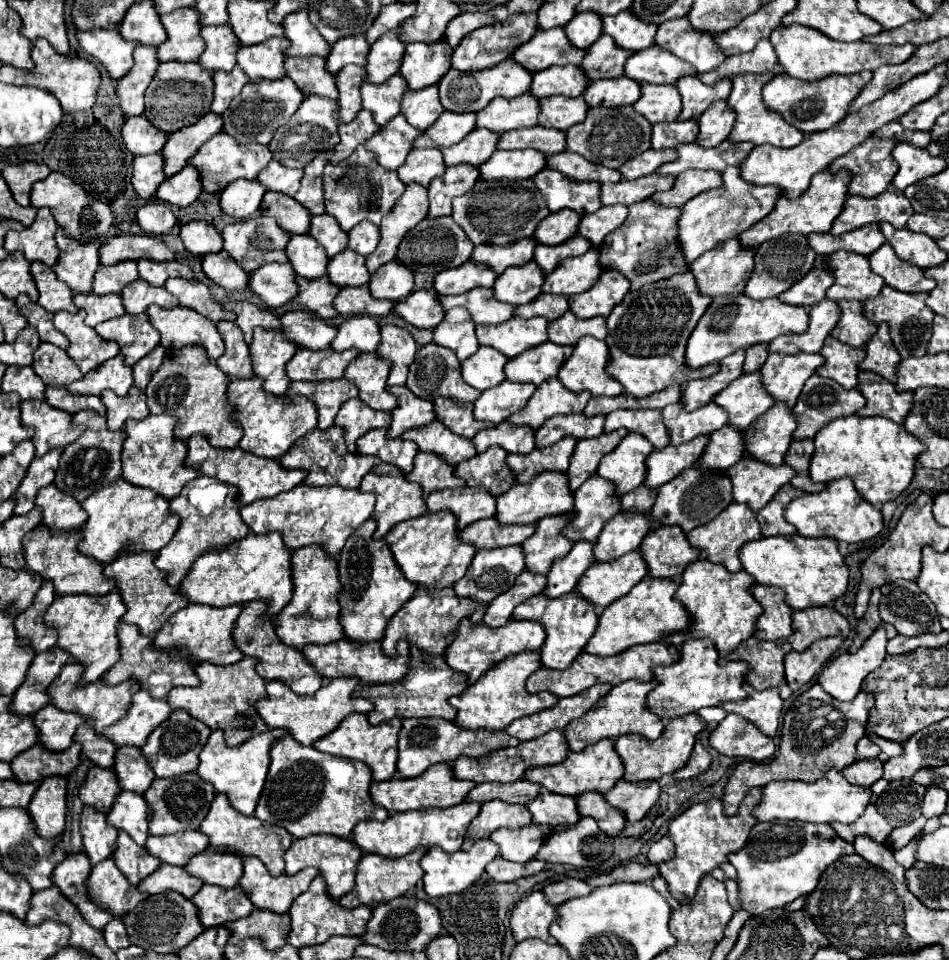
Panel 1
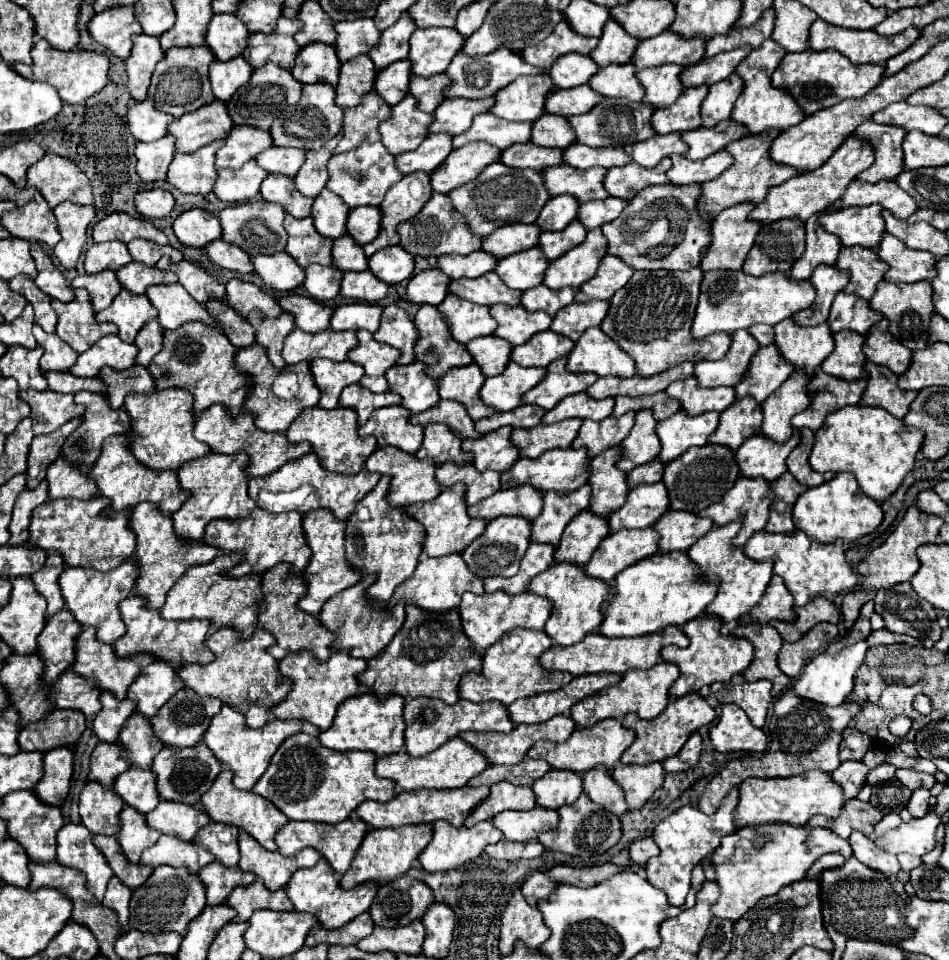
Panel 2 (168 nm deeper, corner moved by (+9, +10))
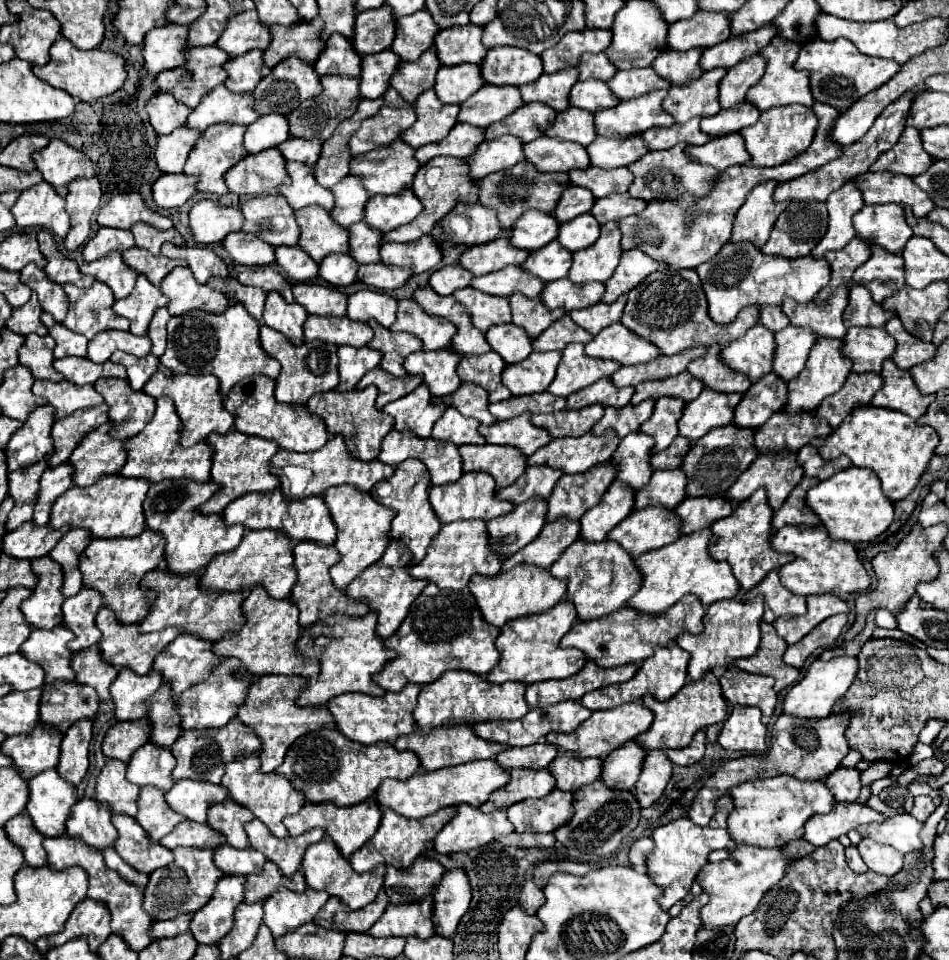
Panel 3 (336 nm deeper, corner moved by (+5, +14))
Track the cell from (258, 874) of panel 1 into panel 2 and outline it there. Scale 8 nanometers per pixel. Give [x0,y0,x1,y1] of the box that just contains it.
[239,833,319,893]

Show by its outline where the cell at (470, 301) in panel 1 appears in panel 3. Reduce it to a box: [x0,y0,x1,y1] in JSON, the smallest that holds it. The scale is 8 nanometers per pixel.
[471,265,545,297]

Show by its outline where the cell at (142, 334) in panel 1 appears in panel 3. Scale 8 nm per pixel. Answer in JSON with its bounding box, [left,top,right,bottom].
[113,275,167,335]

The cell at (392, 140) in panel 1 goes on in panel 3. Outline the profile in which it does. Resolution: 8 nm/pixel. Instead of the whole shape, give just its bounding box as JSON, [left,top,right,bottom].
[401,89,459,149]

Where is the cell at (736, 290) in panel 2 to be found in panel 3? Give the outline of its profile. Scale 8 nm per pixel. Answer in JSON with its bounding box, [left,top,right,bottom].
[695,243,831,323]

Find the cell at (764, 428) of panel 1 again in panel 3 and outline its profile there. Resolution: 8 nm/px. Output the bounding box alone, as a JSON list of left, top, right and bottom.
[785,337,851,415]

